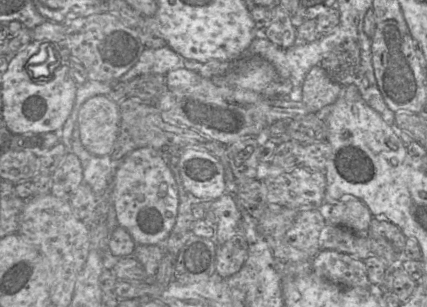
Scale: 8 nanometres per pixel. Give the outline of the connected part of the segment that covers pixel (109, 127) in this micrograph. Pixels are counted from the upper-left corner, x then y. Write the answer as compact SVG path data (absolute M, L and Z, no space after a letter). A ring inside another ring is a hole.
M105 95L86 100L76 123L83 146L93 155L110 155L120 128L119 105Z

